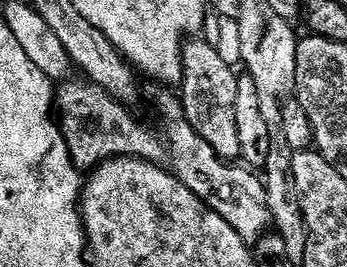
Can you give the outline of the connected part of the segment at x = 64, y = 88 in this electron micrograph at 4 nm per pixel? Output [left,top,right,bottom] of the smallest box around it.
[53,77,272,241]

